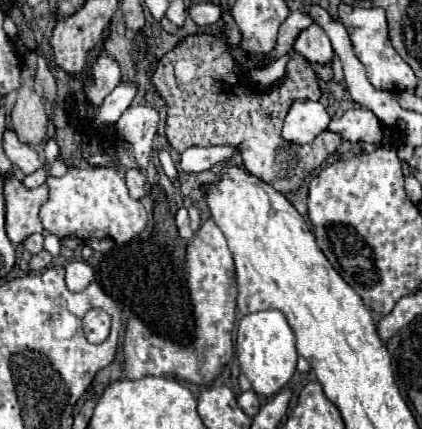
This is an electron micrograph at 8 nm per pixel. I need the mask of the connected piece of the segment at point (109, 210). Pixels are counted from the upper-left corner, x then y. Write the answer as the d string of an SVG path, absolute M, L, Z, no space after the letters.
M70 168L62 178L48 178L46 184L50 188L50 200L40 208L40 220L44 224L44 230L56 234L60 240L68 236L74 236L80 240L110 238L116 244L126 244L146 228L148 214L144 204L140 200L130 198L130 194L126 192L124 178L112 168Z

